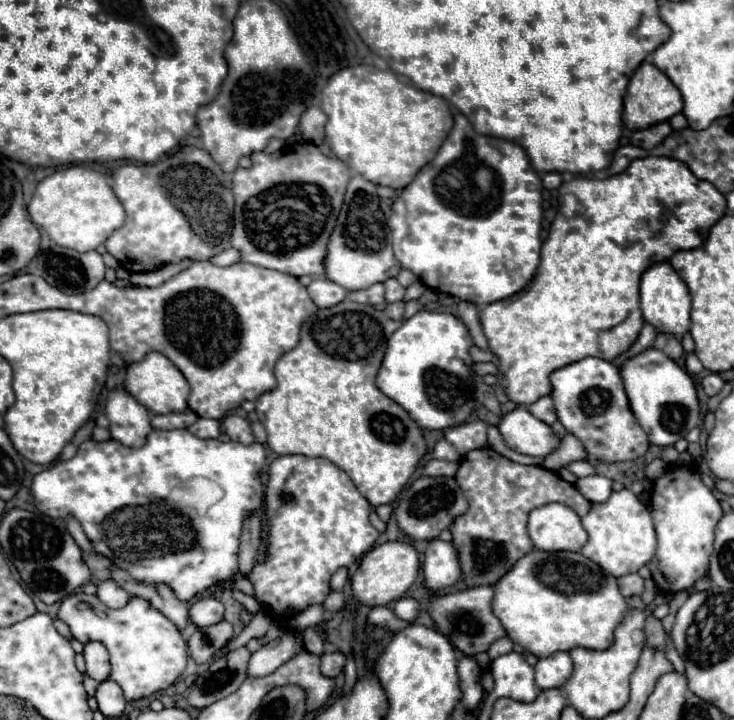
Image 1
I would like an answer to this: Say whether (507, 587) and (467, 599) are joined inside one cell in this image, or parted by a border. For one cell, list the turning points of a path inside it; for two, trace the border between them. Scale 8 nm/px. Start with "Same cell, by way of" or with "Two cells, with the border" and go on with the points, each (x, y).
Two cells, with the border (494, 587), (495, 596), (492, 604), (492, 610), (494, 611), (494, 614), (500, 619), (502, 626), (504, 626), (504, 628), (507, 630), (507, 637)

